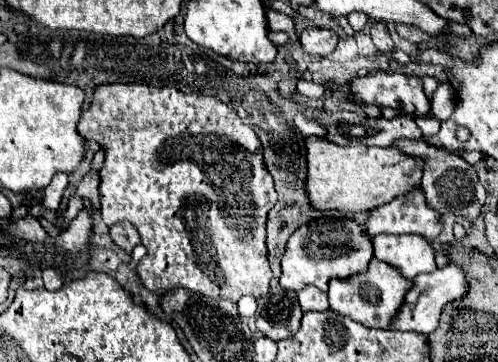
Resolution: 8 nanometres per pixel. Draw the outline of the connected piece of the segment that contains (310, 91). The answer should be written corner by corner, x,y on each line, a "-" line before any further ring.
298,80
298,86
296,86
296,90
298,90
302,96
306,96
306,98
312,98
312,100
324,98
324,94
326,94
324,86
320,86
320,84
314,84
314,82
308,82
308,80

